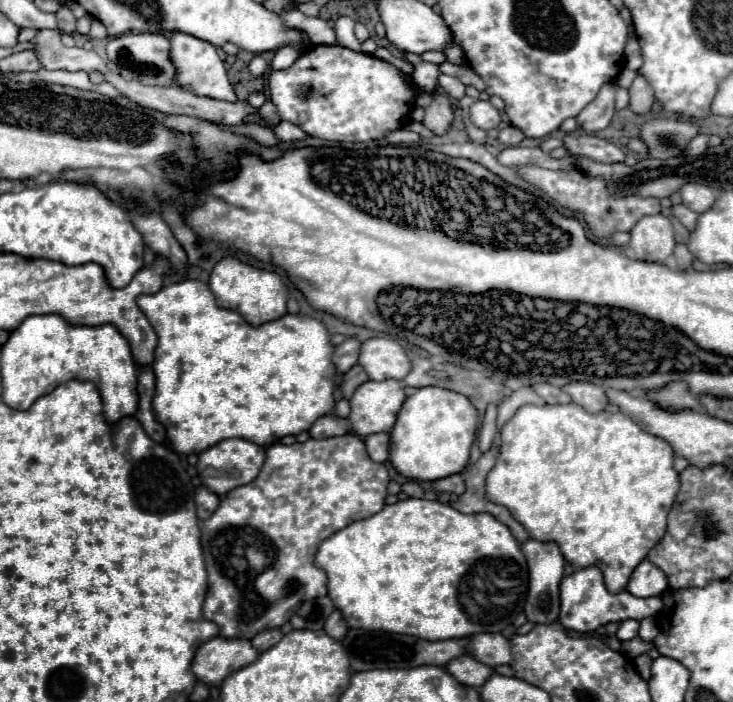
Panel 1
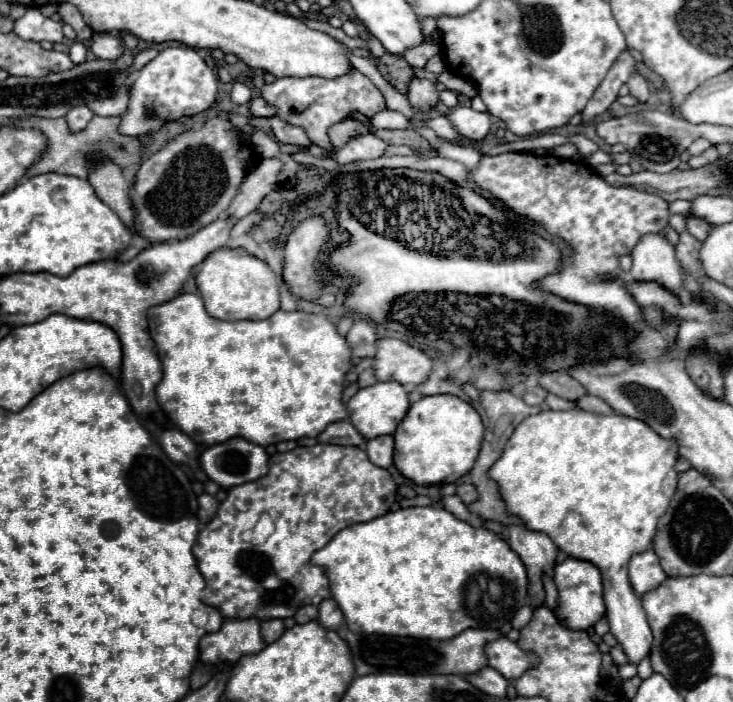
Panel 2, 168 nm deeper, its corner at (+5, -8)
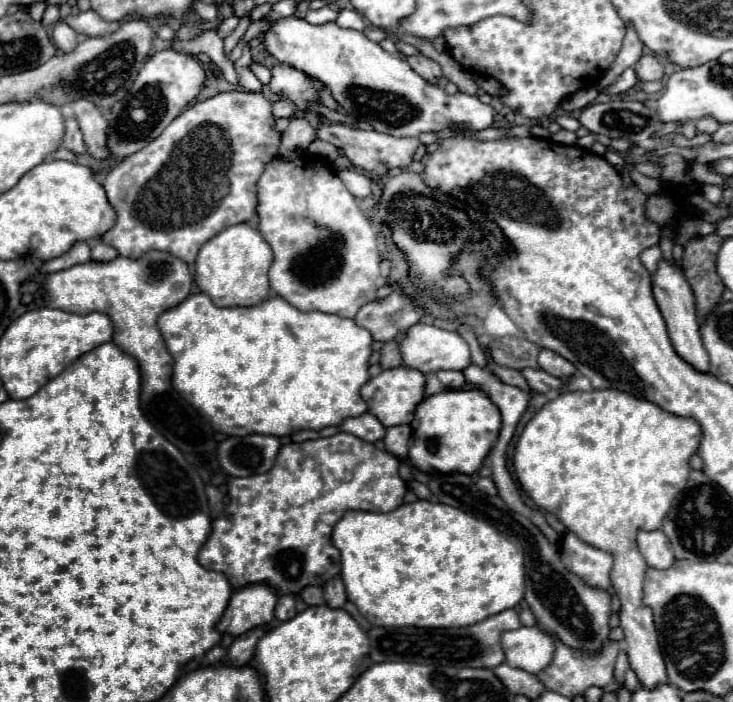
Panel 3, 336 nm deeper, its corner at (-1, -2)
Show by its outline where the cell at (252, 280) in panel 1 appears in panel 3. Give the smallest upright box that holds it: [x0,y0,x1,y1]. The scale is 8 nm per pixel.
[195,222,273,306]

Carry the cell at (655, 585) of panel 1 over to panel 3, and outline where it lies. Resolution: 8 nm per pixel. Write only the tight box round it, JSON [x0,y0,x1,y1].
[637,530,675,570]

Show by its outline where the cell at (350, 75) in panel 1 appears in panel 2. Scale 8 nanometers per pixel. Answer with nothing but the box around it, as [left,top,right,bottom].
[261,70,385,146]

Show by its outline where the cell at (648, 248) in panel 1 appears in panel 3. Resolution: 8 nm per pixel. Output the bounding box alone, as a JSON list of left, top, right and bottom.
[651,258,709,372]

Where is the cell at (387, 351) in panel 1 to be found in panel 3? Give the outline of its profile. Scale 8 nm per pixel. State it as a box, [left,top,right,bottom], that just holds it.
[399,324,469,374]

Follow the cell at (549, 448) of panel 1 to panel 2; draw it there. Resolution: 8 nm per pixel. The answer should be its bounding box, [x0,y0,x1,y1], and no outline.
[489,408,677,664]

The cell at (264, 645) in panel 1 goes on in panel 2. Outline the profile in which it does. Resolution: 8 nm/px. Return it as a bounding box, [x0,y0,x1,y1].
[261,620,285,644]

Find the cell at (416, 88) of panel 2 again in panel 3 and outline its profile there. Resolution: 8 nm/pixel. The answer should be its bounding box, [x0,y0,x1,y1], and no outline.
[407,54,441,84]

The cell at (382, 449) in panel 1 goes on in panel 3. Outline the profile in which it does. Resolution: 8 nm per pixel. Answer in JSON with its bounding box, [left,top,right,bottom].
[385,426,411,458]

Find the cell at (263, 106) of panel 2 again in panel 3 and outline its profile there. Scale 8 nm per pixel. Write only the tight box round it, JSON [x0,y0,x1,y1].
[273,100,295,118]

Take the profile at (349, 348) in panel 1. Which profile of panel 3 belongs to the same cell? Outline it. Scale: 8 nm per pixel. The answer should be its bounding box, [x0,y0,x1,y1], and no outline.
[355,292,421,342]

